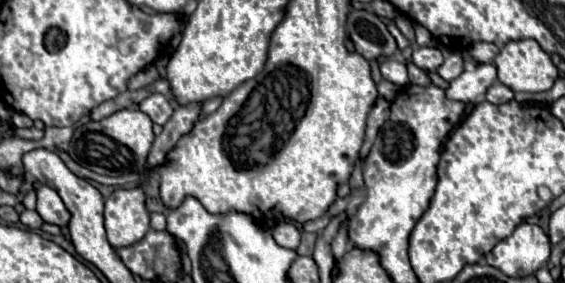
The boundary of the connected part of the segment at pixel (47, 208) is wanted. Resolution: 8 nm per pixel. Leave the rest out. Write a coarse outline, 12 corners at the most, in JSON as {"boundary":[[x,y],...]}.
{"boundary":[[34,182],[36,212],[42,220],[66,226],[70,212],[58,192]]}

